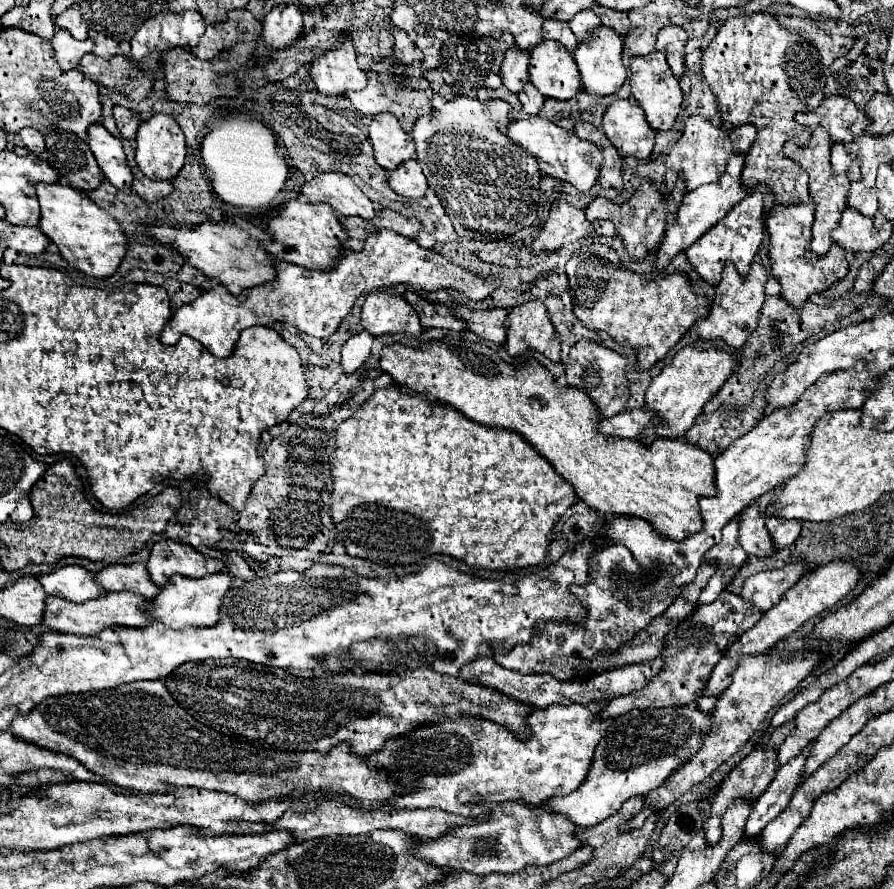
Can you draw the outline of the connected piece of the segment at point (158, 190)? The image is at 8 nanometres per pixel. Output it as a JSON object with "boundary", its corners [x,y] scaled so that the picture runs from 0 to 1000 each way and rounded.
{"boundary":[[[135,155],[135,162],[138,162],[138,169],[142,173],[142,184],[144,184],[147,193],[149,193],[149,209],[147,209],[147,214],[153,216],[162,227],[176,227],[176,225],[185,223],[185,220],[189,220],[194,216],[191,205],[187,205],[187,202],[171,205],[162,196],[158,196],[153,184],[151,184],[151,169],[147,166],[147,162],[140,155]]]}

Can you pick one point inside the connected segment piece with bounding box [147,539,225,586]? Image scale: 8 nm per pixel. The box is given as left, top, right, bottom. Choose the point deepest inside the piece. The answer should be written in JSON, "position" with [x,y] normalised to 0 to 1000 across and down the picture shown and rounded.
{"position":[187,627]}

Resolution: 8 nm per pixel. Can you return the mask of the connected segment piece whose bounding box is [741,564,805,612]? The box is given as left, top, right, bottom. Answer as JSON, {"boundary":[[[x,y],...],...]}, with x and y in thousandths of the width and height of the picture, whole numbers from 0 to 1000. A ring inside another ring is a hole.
{"boundary":[[[880,634],[874,641],[858,641],[858,643],[838,648],[831,657],[829,673],[842,684],[856,688],[867,677],[871,677],[876,666],[896,650],[898,641],[900,641],[898,634]]]}

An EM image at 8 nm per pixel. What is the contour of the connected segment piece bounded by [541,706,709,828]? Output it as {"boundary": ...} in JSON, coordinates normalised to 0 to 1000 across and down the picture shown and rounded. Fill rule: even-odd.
{"boundary":[[[777,794],[706,799],[697,805],[686,808],[686,814],[674,826],[674,830],[670,832],[670,837],[666,841],[663,857],[661,857],[659,868],[657,868],[654,877],[650,880],[650,884],[634,895],[621,895],[621,898],[610,900],[605,904],[605,909],[610,913],[630,916],[645,931],[659,931],[659,929],[674,925],[679,918],[688,916],[699,900],[704,900],[708,895],[724,895],[728,889],[733,889],[737,882],[742,882],[742,877],[746,877],[746,873],[751,873],[751,868],[755,868],[755,864],[766,859],[771,855],[771,850],[777,848],[780,841],[784,839],[786,823],[791,823],[791,814],[793,814],[793,805],[782,801]]]}

